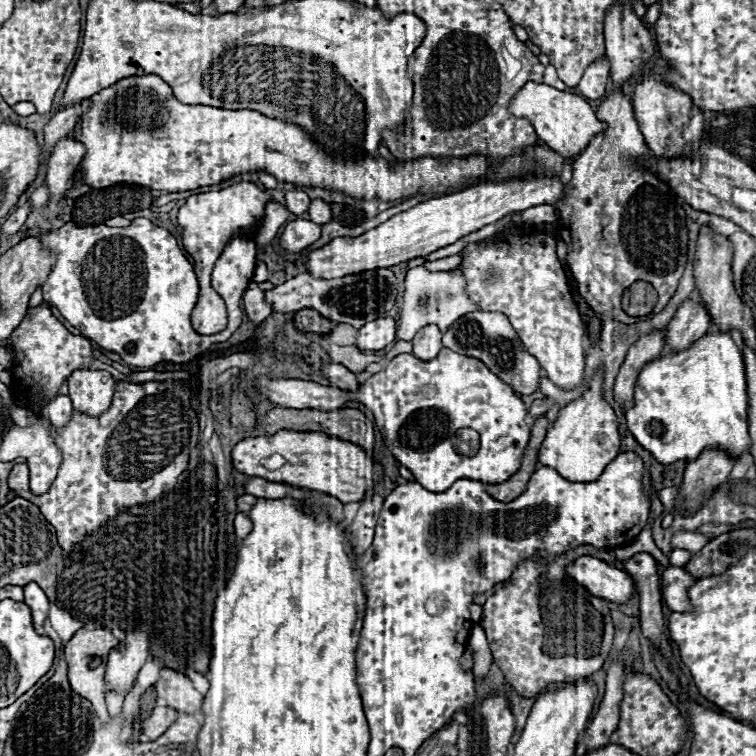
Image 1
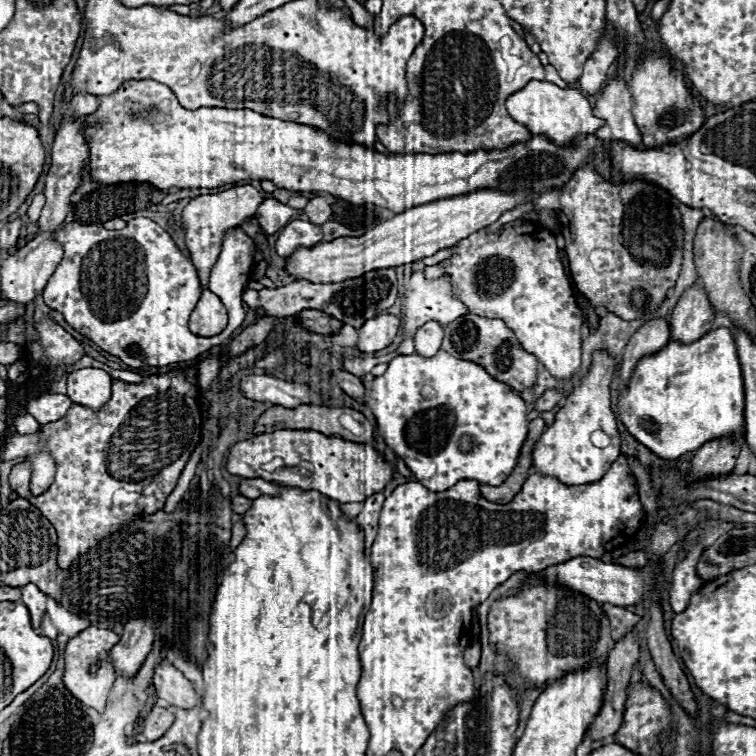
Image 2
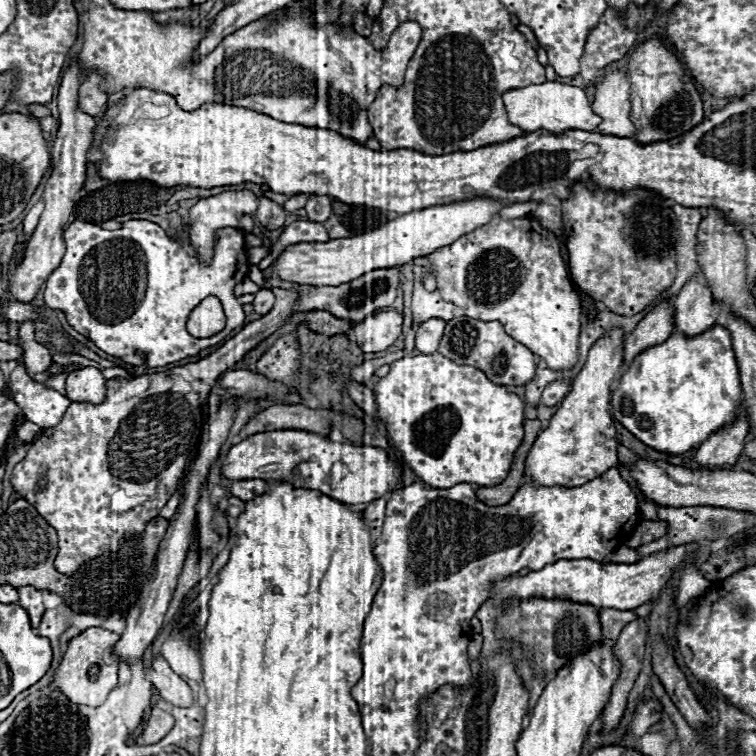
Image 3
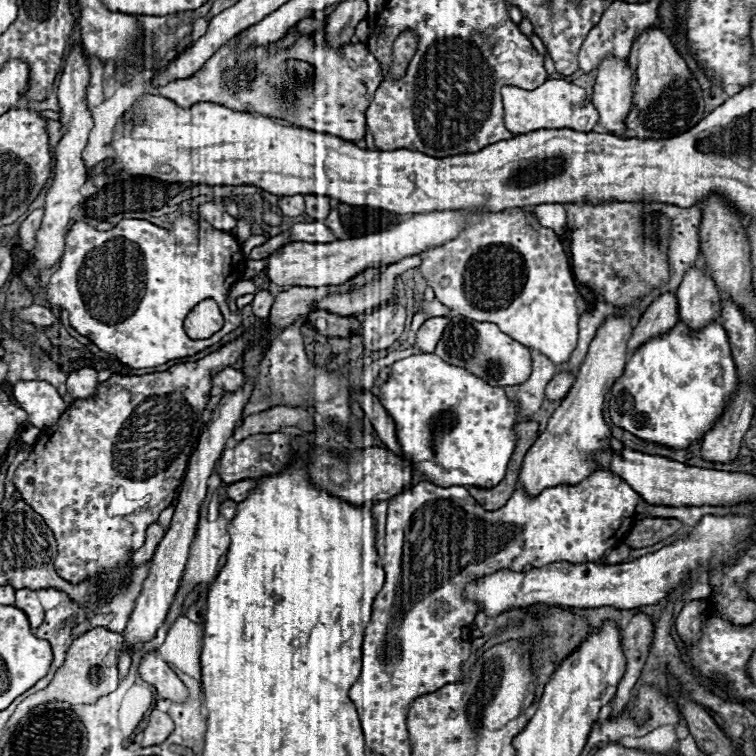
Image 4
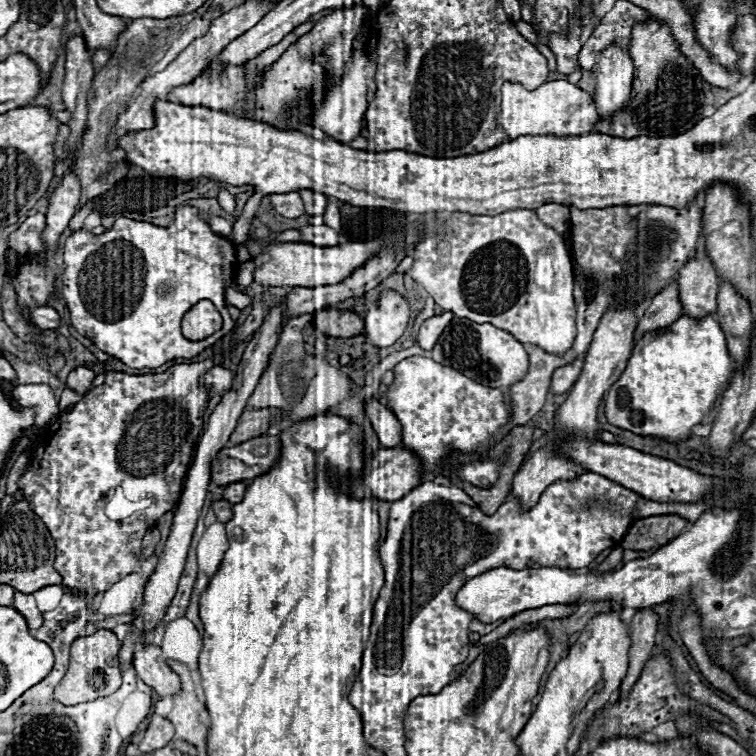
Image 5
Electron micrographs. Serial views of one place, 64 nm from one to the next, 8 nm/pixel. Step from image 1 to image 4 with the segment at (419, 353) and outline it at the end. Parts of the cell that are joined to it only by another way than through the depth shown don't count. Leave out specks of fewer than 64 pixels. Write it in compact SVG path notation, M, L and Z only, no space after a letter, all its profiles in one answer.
M428 318L416 334L416 348L422 352L432 352L436 348L436 342L442 338L448 320L450 318Z

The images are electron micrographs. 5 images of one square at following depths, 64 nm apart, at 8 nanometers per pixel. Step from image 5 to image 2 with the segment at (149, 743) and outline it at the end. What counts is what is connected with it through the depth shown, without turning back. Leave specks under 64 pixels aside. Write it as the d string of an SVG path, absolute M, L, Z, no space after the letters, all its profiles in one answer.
M154 706L152 712L144 720L144 732L142 734L146 736L148 742L154 742L172 726L172 722L174 722L174 714L170 710Z

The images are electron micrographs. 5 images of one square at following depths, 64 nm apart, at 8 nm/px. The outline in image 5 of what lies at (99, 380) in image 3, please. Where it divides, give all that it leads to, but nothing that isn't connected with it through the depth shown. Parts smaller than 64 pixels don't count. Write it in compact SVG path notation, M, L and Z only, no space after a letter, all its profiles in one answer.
M78 366L74 368L70 374L68 374L68 388L74 390L76 394L86 394L90 390L90 384L92 380L96 378L96 374L84 366Z

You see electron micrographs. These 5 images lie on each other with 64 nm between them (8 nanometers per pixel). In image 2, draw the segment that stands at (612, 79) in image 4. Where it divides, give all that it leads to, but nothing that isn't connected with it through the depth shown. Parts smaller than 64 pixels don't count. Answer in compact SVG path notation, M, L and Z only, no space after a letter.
M614 78L604 86L596 100L594 114L606 120L606 124L596 130L604 148L608 148L610 142L626 142L632 148L642 150L642 136L632 118L632 98L622 78Z

